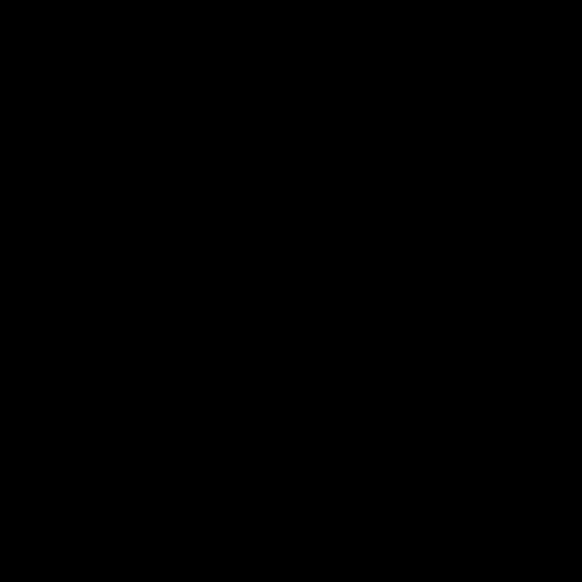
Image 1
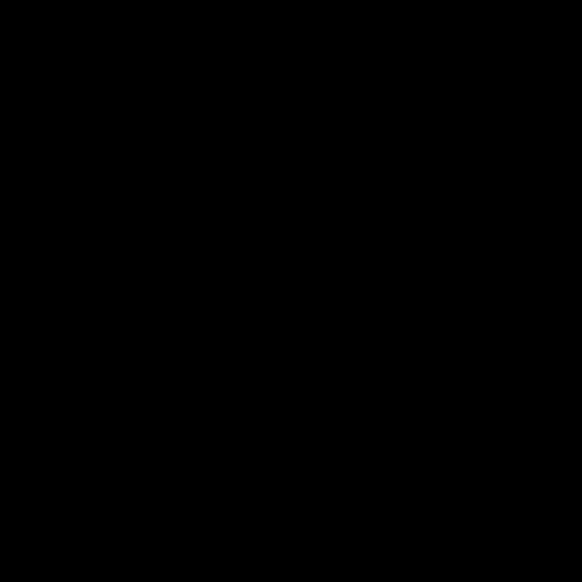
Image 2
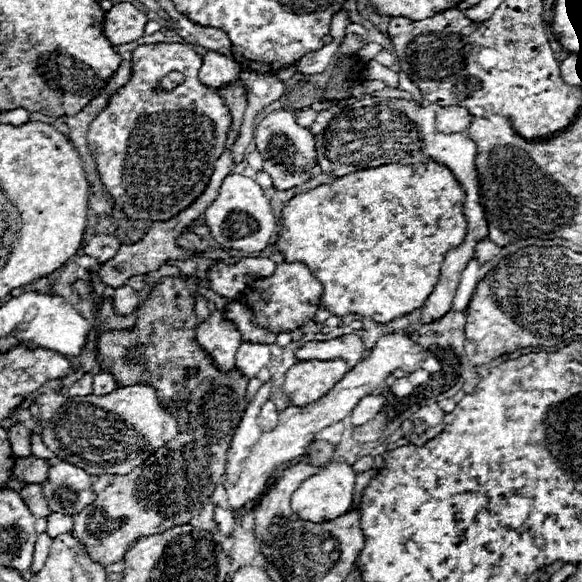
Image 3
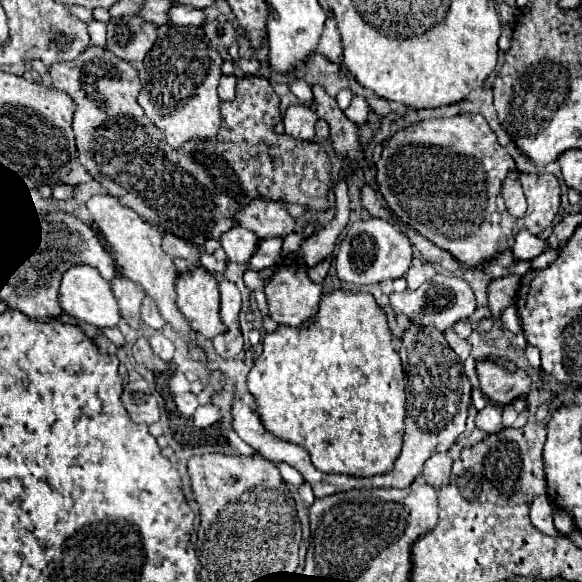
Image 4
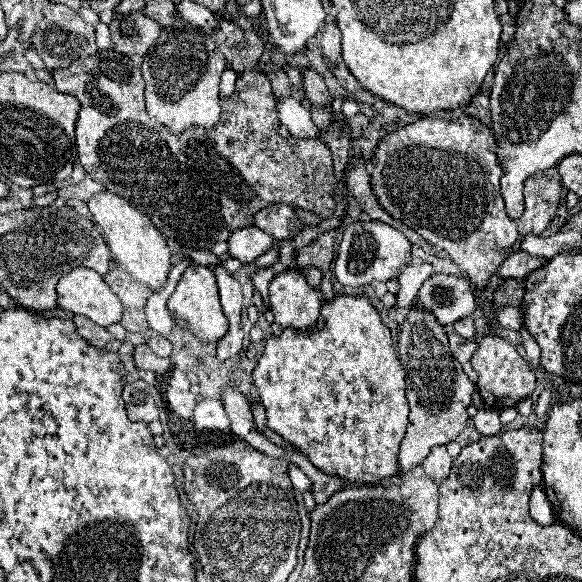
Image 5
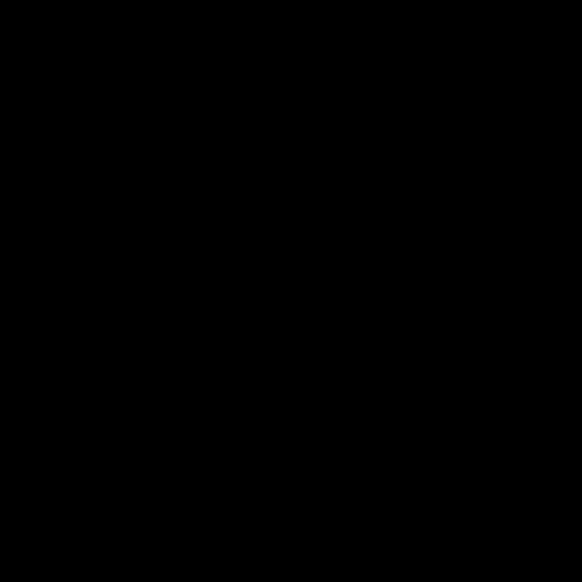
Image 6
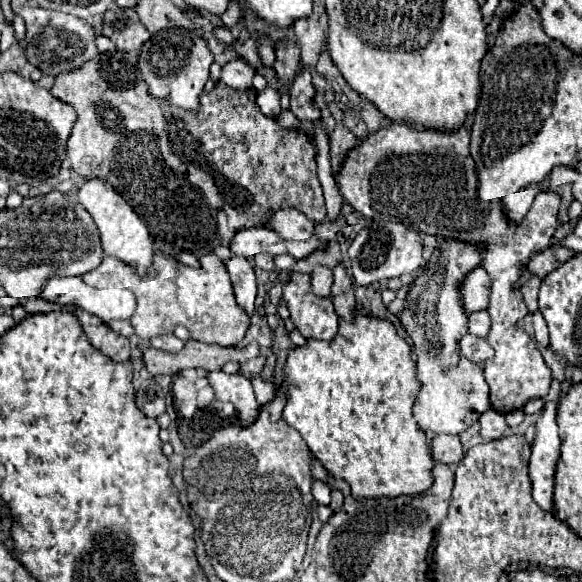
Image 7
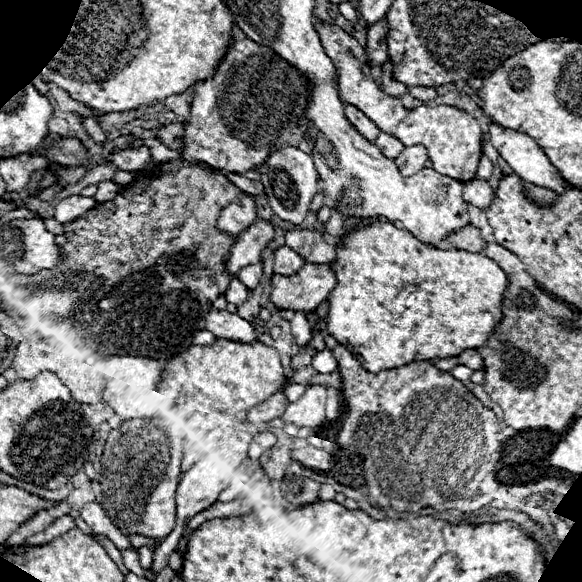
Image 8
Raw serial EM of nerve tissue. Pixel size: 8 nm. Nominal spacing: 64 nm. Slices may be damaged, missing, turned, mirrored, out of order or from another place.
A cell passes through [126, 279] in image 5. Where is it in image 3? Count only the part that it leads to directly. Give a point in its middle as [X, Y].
[319, 452]

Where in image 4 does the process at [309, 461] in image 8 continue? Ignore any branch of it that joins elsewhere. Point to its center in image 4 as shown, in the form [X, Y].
[187, 404]

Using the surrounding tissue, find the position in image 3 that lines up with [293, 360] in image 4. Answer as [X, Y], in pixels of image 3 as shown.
[359, 279]

